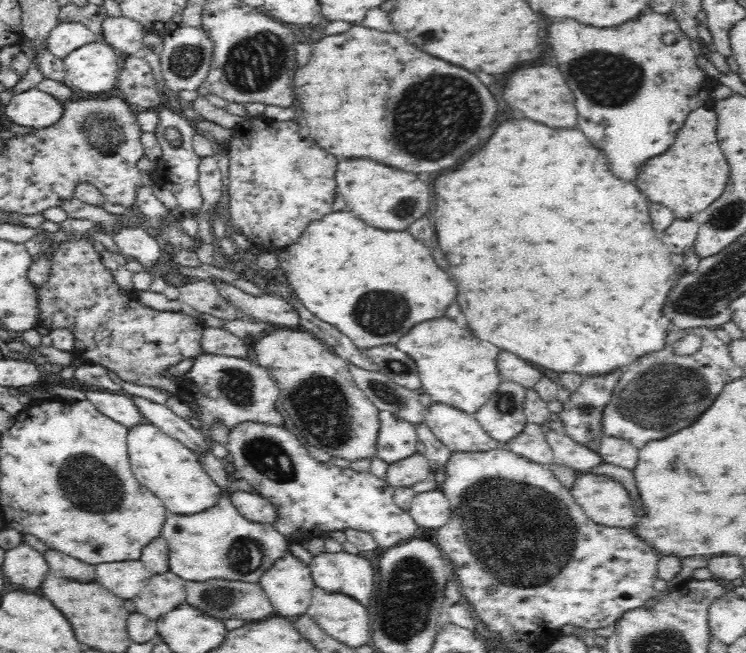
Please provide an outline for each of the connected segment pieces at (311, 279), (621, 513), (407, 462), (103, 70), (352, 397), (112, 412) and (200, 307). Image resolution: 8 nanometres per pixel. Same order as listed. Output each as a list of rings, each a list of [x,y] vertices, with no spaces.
[[[348,212],[328,214],[322,220],[312,222],[294,246],[286,248],[284,252],[276,252],[276,255],[284,281],[292,290],[300,292],[298,296],[306,304],[306,309],[326,324],[343,332],[357,348],[382,344],[395,346],[400,336],[406,334],[412,326],[426,320],[442,318],[456,298],[456,282],[434,262],[428,246],[406,232],[368,226]]]
[[[584,474],[569,492],[593,520],[609,527],[630,528],[639,523],[637,501],[612,476]]]
[[[416,453],[408,458],[387,465],[383,479],[394,489],[409,488],[430,474],[428,461],[423,454]]]
[[[100,39],[83,44],[62,59],[67,84],[74,89],[98,94],[116,86],[125,55]]]
[[[299,327],[272,328],[252,347],[256,362],[269,370],[276,378],[277,388],[284,392],[284,408],[300,430],[300,438],[328,454],[350,461],[372,458],[378,410],[355,383],[346,359],[334,354],[314,334]]]
[[[95,389],[87,391],[86,396],[96,408],[100,409],[100,412],[126,425],[129,429],[146,420],[134,398],[129,398],[128,395]]]
[[[204,280],[180,287],[179,300],[190,304],[198,312],[208,313],[216,318],[241,318],[241,314],[223,302],[222,298],[217,295],[216,289]]]

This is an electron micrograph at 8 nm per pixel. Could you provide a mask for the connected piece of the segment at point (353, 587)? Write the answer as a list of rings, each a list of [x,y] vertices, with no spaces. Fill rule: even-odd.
[[[347,552],[314,555],[309,564],[315,585],[329,593],[349,596],[360,606],[370,608],[376,588],[376,568],[364,556]]]

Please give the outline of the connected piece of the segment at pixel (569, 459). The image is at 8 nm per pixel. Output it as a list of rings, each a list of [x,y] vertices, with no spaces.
[[[548,431],[546,442],[550,445],[555,456],[554,461],[578,470],[584,470],[602,463],[599,455],[588,447],[576,444],[563,431]]]

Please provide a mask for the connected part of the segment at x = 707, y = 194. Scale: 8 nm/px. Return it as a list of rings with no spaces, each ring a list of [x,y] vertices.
[[[711,106],[702,107],[691,112],[686,124],[676,136],[676,144],[656,160],[650,160],[647,166],[640,172],[639,180],[635,185],[648,200],[662,202],[664,206],[672,208],[674,219],[693,219],[703,210],[716,202],[730,178],[730,166],[726,162],[724,150],[720,148],[720,142],[716,138],[719,116]]]

